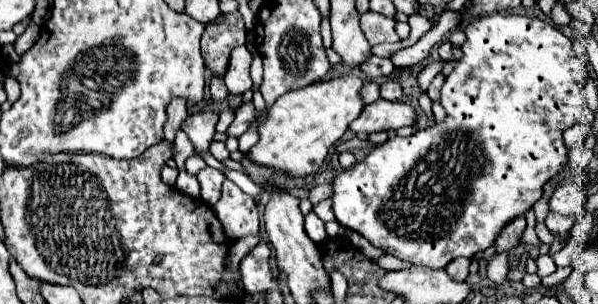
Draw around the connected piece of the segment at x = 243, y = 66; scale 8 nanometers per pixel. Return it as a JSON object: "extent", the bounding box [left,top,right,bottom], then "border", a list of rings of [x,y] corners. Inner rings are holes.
{"extent":[225,46,253,94],"border":[[[239,46],[231,52],[231,60],[229,60],[229,68],[225,74],[225,84],[229,88],[231,94],[245,94],[247,90],[251,90],[253,82],[249,76],[249,68],[251,68],[251,52],[245,46]]]}

